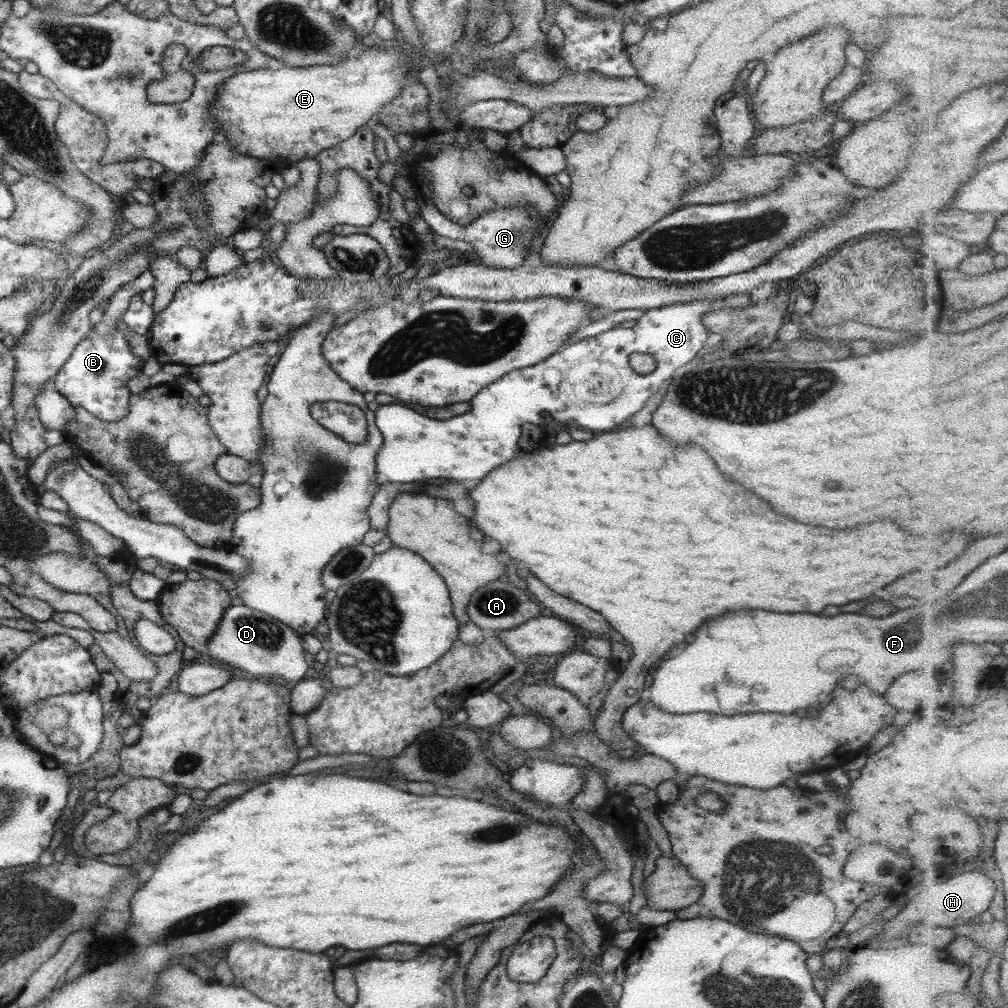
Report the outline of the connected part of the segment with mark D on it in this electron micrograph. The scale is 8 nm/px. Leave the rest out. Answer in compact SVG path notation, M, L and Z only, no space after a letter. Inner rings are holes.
M243 605L225 608L217 630L205 644L207 654L223 664L229 664L236 670L258 675L263 679L277 679L282 682L298 683L303 680L307 664L303 659L303 647L300 637L293 629L271 616L247 608Z

